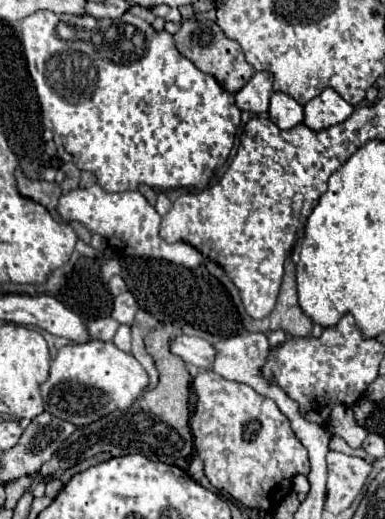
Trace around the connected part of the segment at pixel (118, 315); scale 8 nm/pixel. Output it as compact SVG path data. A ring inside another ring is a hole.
M126 291L126 293L122 293L114 299L114 309L112 309L111 317L114 317L118 323L132 325L136 309L138 309L138 305L136 305L132 293Z

